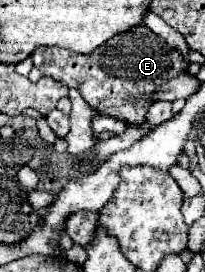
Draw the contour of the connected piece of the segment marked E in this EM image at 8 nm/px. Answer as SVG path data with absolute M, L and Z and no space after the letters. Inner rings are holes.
M144 24L134 26L126 32L120 32L118 36L102 44L102 48L96 48L92 54L78 54L64 48L54 48L54 46L40 46L34 50L32 60L34 60L34 66L40 68L46 76L70 88L76 88L94 110L98 110L98 94L108 96L104 98L104 102L108 100L124 102L124 100L130 100L130 96L134 94L152 94L166 80L186 72L186 66L188 66L182 54L178 54L172 46L168 46L164 38L150 32ZM112 58L124 58L124 62L120 62L118 66L102 64L102 62L112 62Z

